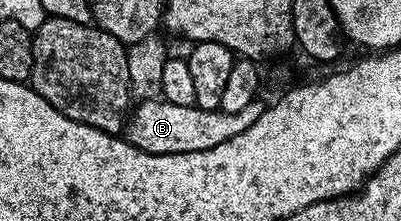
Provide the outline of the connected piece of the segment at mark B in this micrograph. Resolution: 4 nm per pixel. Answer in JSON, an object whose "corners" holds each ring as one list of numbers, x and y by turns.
{"corners":[[262,97,246,103,238,112,200,109,193,105,174,104,163,98,139,102,125,120,124,138,147,154,184,154,210,150,220,143,242,134,265,114,269,104]]}

